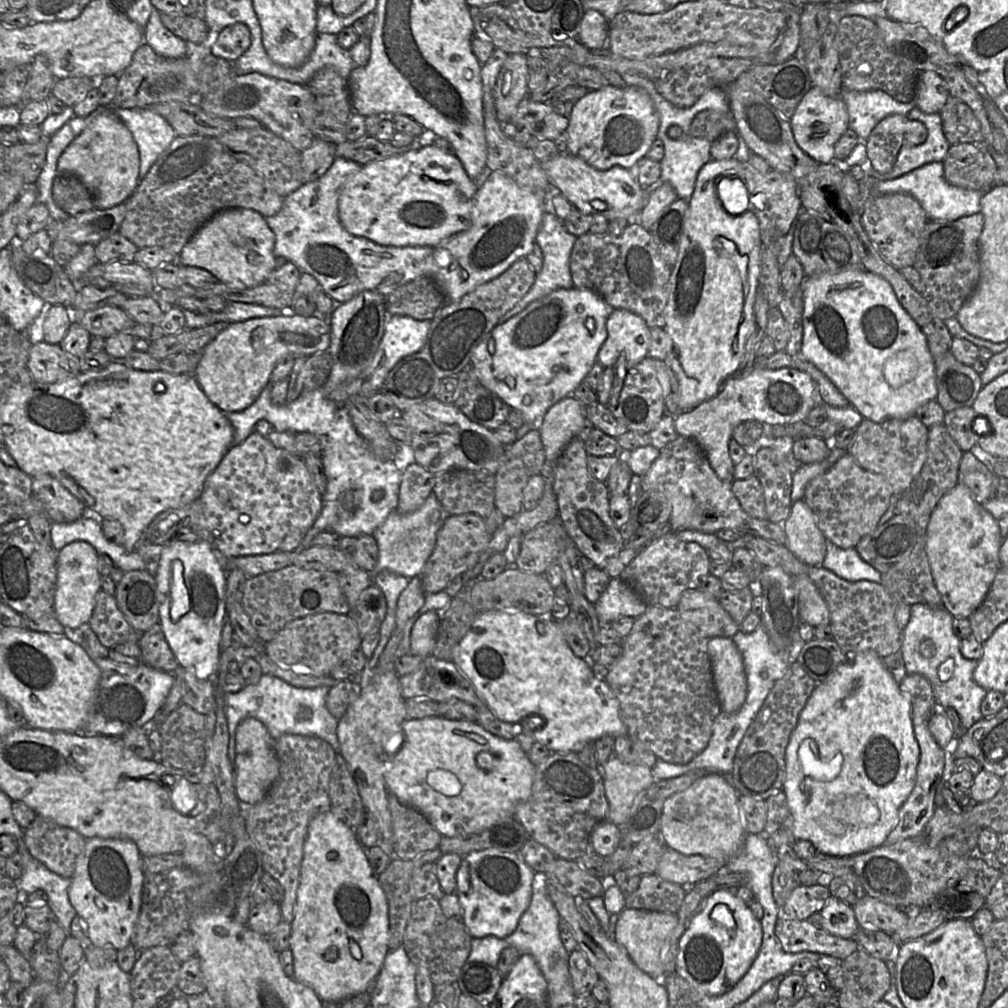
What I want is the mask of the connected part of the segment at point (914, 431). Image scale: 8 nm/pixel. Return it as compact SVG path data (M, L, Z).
M915 416L881 423L864 419L856 428L847 452L864 469L882 475L894 496L901 495L920 473L927 457L928 431Z

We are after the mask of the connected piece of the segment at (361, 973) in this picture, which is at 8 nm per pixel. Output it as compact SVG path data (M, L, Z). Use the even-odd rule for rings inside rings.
M333 810L318 814L308 825L300 882L291 924L290 946L294 979L310 987L323 1002L339 1002L371 990L389 951L386 895L353 828Z

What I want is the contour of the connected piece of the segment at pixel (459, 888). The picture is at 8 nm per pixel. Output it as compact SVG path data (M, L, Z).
M486 849L463 856L456 873L456 891L463 910L462 921L471 937L505 938L513 933L533 894L536 873L519 853Z

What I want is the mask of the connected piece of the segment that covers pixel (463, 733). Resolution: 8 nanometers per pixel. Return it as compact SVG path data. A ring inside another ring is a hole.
M441 716L407 718L403 722L403 731L404 744L384 775L387 790L402 803L421 812L442 836L454 837L489 829L502 819L514 816L517 804L531 796L536 765L519 742L493 735L477 722Z

